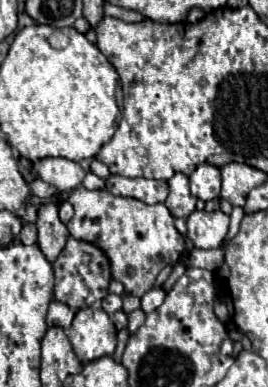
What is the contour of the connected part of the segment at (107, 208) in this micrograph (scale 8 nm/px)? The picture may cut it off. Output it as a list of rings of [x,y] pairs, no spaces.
[[[77,186],[67,202],[71,202],[71,206],[75,208],[75,216],[67,222],[69,234],[77,240],[85,240],[89,244],[95,244],[97,248],[101,248],[105,252],[105,256],[109,256],[109,264],[111,264],[111,276],[115,280],[119,280],[125,286],[125,294],[137,296],[141,298],[145,292],[149,292],[155,286],[155,278],[157,274],[167,266],[167,264],[177,264],[183,256],[183,236],[175,230],[173,224],[173,216],[167,210],[165,204],[145,204],[141,200],[135,198],[123,198],[123,196],[113,196],[107,190],[87,190],[83,186]]]

